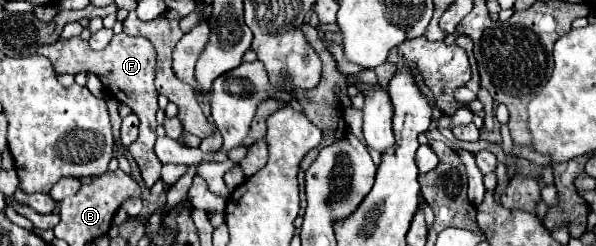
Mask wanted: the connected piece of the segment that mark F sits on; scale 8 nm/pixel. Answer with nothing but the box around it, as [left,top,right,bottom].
[37,32,161,188]

